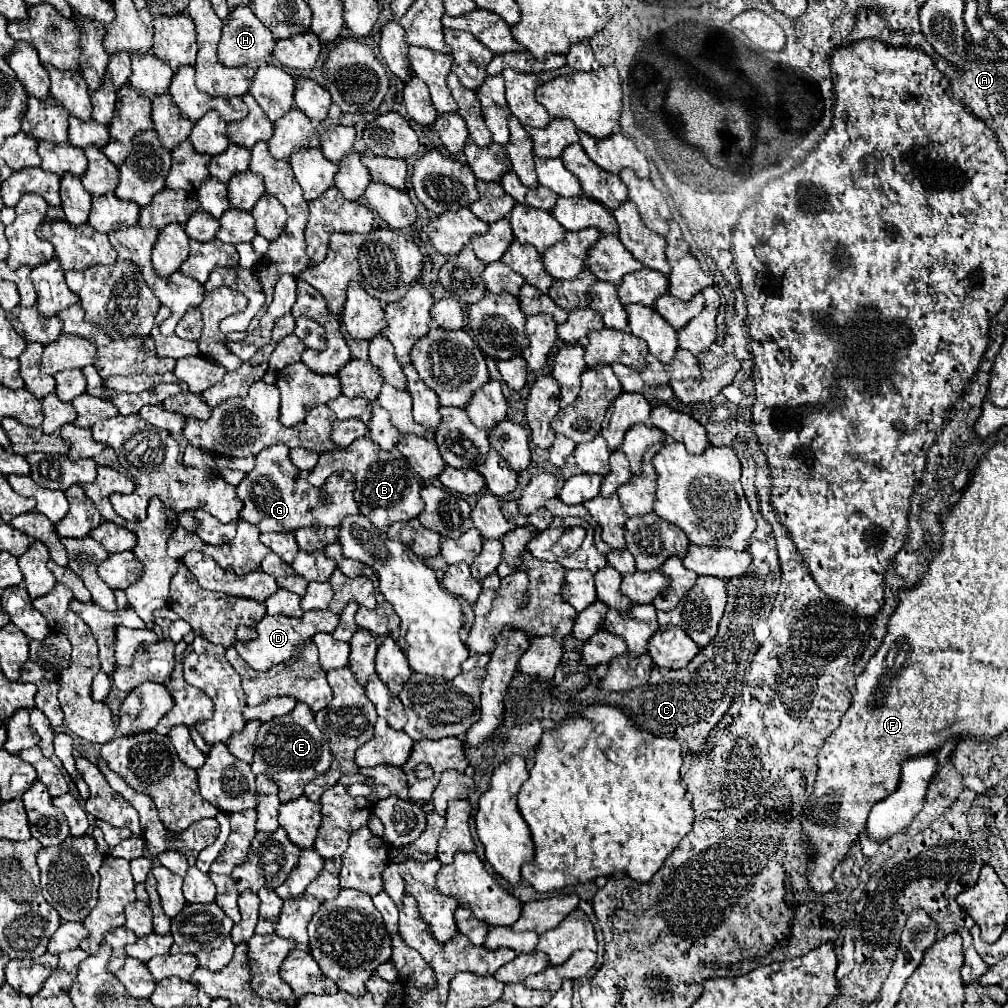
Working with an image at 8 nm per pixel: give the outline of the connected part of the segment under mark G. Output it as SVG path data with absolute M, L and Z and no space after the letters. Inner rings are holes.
M275 444L275 446L267 448L267 450L263 450L263 452L259 452L255 468L237 486L237 496L243 500L241 518L251 522L253 526L257 526L259 532L295 532L299 528L311 528L311 526L319 526L319 528L329 526L331 528L331 526L341 524L343 516L359 512L359 508L357 508L355 500L353 500L355 482L353 482L351 472L335 472L335 474L331 474L323 488L315 488L307 480L299 480L297 474L299 474L299 470L291 464L287 446Z

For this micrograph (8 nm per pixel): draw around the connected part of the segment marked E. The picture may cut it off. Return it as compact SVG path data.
M297 704L291 714L261 724L255 744L255 760L251 764L253 774L265 774L279 786L279 800L285 804L303 794L307 782L311 782L331 764L331 750L327 736L315 726L315 714L307 704Z

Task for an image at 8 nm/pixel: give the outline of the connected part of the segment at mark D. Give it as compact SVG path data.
M315 610L315 612L305 612L301 618L287 618L287 616L265 616L257 624L257 638L243 642L235 642L235 650L243 656L247 664L255 670L267 670L271 664L287 662L293 658L299 658L299 652L303 652L303 644L309 642L317 632L333 632L339 624L339 616L333 614L331 610Z

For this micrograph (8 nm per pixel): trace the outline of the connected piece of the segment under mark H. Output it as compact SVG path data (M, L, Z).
M249 6L235 8L223 22L223 38L217 48L223 66L245 66L273 54L273 34L261 24Z

